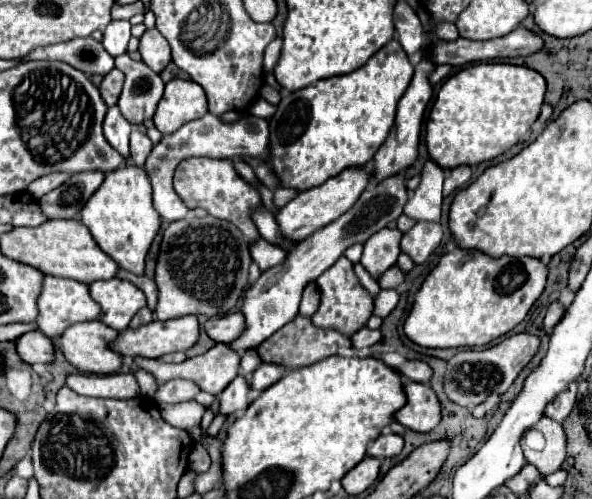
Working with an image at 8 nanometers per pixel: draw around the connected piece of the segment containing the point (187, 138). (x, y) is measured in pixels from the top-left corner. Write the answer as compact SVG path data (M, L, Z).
M206 113L202 119L194 119L186 125L182 125L178 131L164 135L158 145L154 145L152 153L146 159L146 173L152 183L152 203L154 209L160 213L162 219L174 221L182 219L188 213L188 207L182 203L182 199L176 195L172 187L172 177L174 169L180 161L188 157L218 157L218 159L234 159L240 155L250 155L250 157L260 157L266 155L266 135L268 135L268 123L260 117L248 115L238 121L226 123L220 117Z

